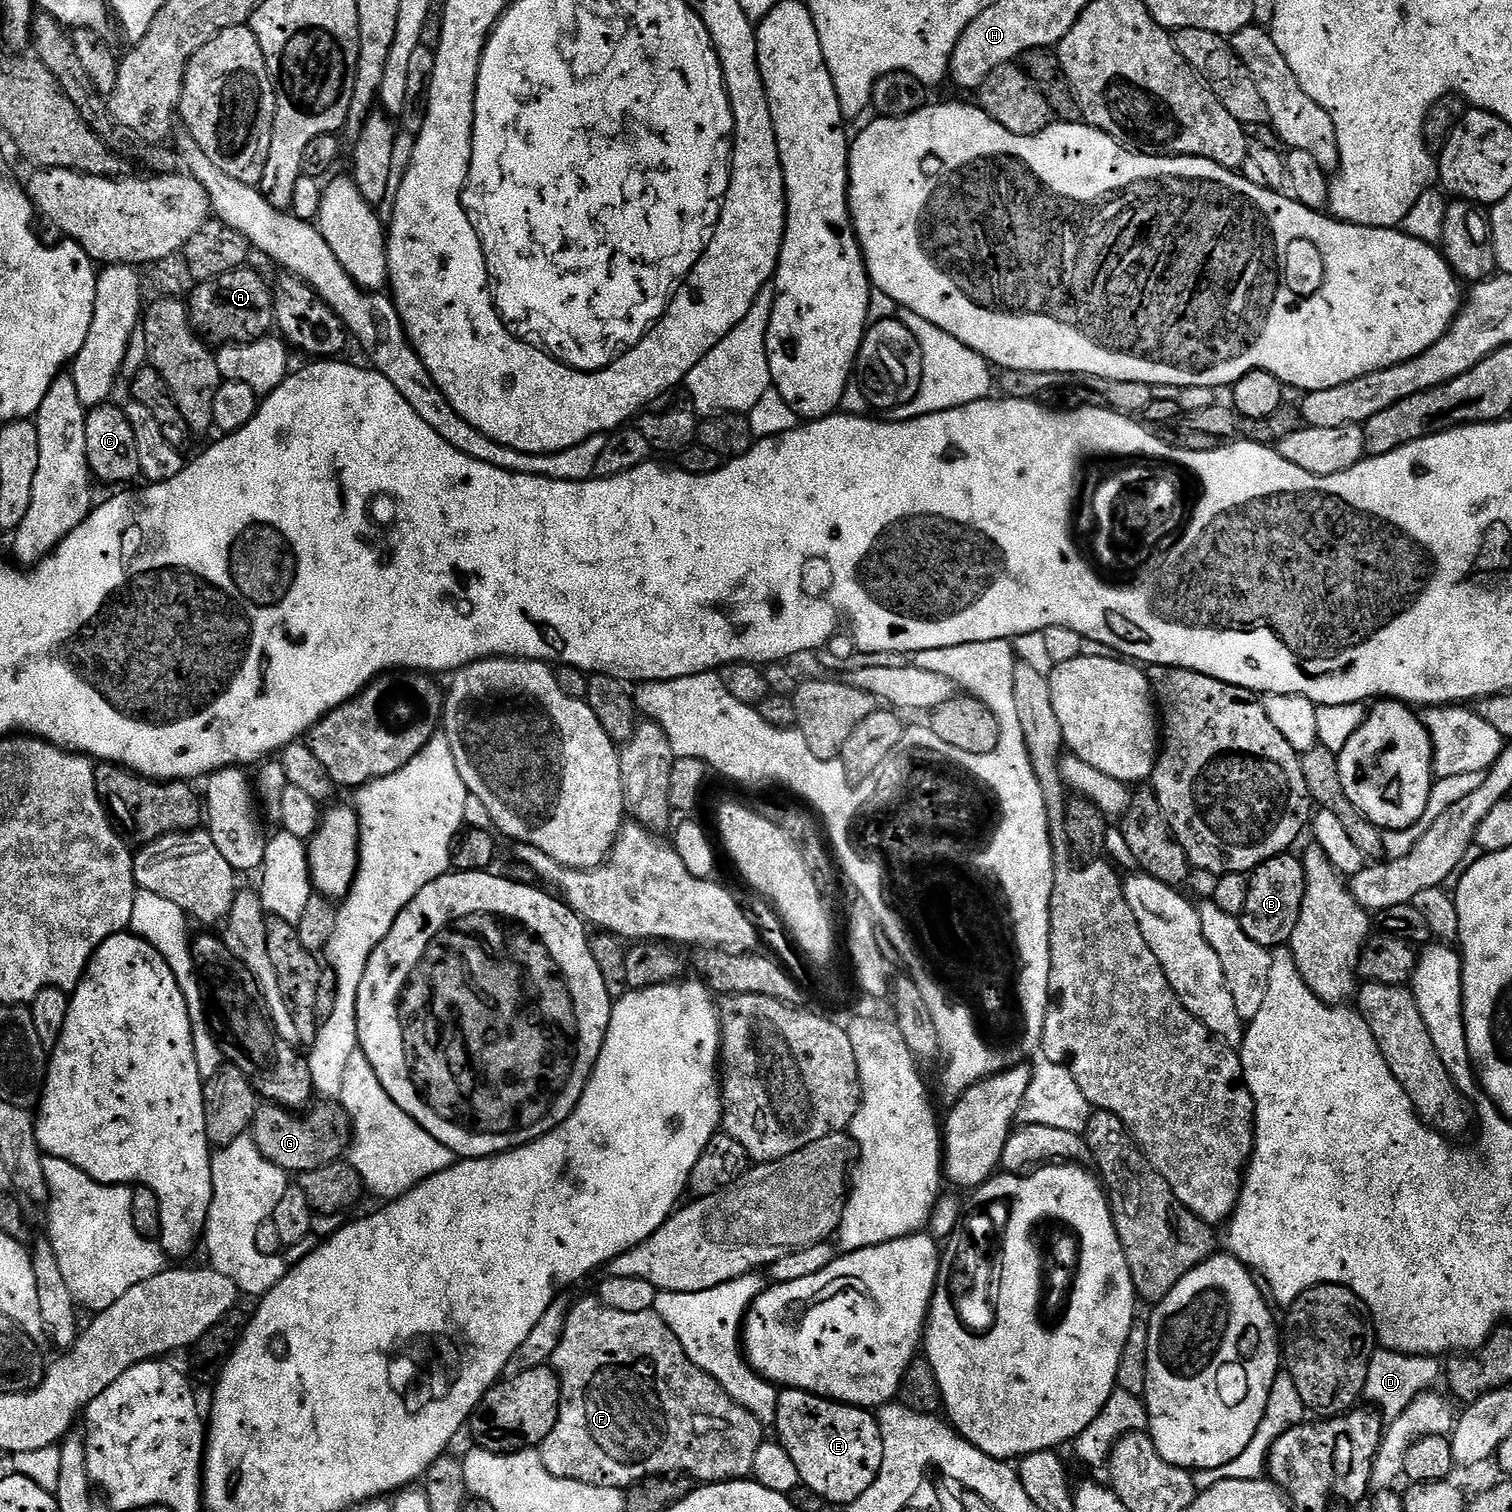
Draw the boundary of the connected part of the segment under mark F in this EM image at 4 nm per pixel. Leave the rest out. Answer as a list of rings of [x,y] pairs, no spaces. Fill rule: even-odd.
[[[595,1295],[588,1296],[577,1304],[573,1303],[568,1309],[566,1326],[562,1330],[562,1342],[558,1342],[558,1350],[554,1350],[550,1367],[560,1377],[560,1413],[554,1430],[550,1430],[550,1434],[540,1443],[538,1451],[542,1458],[542,1466],[546,1466],[546,1470],[554,1474],[554,1478],[566,1478],[583,1484],[624,1490],[647,1476],[683,1474],[693,1481],[696,1479],[696,1482],[723,1482],[751,1477],[754,1454],[758,1454],[758,1446],[766,1442],[765,1425],[760,1424],[758,1418],[750,1414],[750,1410],[734,1402],[734,1398],[730,1398],[730,1394],[722,1390],[722,1386],[715,1378],[698,1366],[694,1366],[694,1362],[690,1362],[686,1350],[682,1350],[682,1342],[674,1338],[674,1330],[670,1330],[670,1326],[662,1322],[656,1311],[622,1314],[622,1310],[610,1310],[610,1306],[603,1304]]]

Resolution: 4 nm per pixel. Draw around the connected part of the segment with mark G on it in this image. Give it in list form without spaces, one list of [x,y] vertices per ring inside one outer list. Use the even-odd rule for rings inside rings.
[[[271,1102],[261,1103],[257,1107],[250,1134],[271,1164],[289,1174],[303,1174],[327,1164],[335,1164],[343,1157],[340,1156],[343,1152],[345,1155],[349,1151],[354,1133],[347,1110],[339,1102],[318,1104],[307,1114],[297,1114]]]

